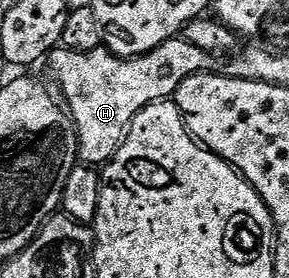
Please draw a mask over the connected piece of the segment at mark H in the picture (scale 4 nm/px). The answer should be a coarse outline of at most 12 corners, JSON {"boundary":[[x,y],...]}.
{"boundary":[[173,39],[140,57],[50,54],[80,136],[103,167],[132,120],[213,54]]}

